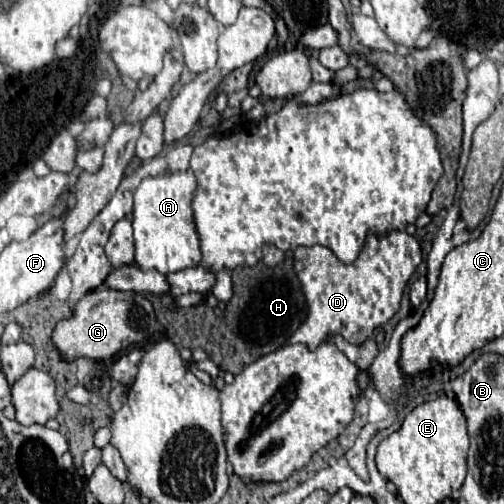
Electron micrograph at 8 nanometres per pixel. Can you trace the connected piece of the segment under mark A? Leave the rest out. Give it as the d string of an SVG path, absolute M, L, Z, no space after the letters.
M191 171L169 173L163 177L147 177L135 191L135 207L133 207L133 231L135 231L135 263L143 269L157 269L161 273L175 273L185 267L195 267L201 261L201 245L199 235L195 233L193 209L191 201L195 197L195 175Z

